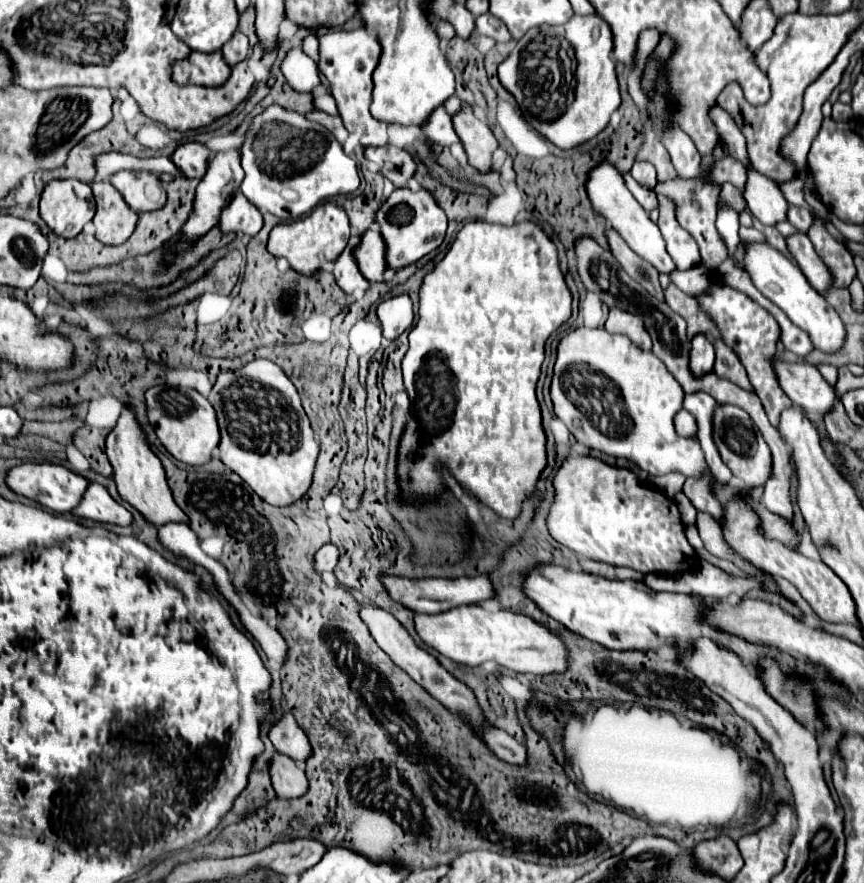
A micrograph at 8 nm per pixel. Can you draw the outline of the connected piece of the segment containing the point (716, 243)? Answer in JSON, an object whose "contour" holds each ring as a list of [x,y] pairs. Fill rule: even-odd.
{"contour":[[[671,179],[667,183],[657,183],[653,193],[657,195],[665,195],[673,201],[677,201],[677,221],[679,225],[683,225],[687,229],[687,233],[697,239],[697,245],[701,249],[701,263],[709,269],[717,269],[725,259],[727,259],[727,247],[721,239],[721,235],[715,229],[715,203],[717,203],[717,195],[719,195],[719,187],[713,183],[705,183],[699,179]]]}

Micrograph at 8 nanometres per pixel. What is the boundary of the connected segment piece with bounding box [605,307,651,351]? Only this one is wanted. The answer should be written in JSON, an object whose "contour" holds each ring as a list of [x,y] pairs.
{"contour":[[[611,307],[609,309],[609,319],[605,323],[605,329],[609,333],[623,333],[627,335],[635,345],[639,345],[645,351],[651,351],[651,337],[641,321],[641,317],[637,317],[635,313],[629,313],[625,309],[617,309]]]}

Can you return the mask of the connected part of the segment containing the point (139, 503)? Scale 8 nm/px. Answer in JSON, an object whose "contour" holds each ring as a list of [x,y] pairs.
{"contour":[[[127,407],[119,417],[117,427],[107,437],[107,455],[109,455],[109,463],[113,465],[113,479],[119,497],[125,503],[129,503],[133,509],[137,509],[149,525],[161,527],[165,523],[189,523],[189,517],[173,501],[171,489],[165,481],[165,471],[161,461],[149,449],[145,435],[135,419],[135,413]]]}

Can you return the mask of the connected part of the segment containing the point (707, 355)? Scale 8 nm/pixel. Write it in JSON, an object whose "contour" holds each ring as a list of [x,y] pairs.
{"contour":[[[703,333],[695,335],[691,341],[691,371],[693,371],[693,375],[701,377],[701,375],[713,371],[713,361],[715,361],[713,341],[707,339]]]}

